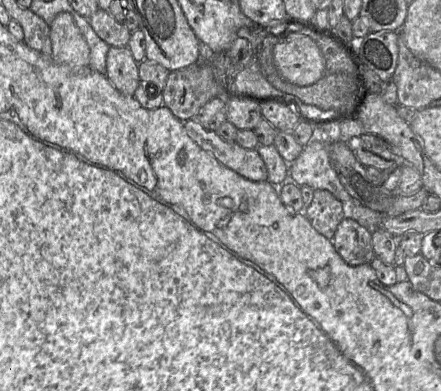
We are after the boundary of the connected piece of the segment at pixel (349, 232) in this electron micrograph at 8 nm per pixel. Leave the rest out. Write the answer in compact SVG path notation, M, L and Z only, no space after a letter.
M345 217L335 232L332 243L341 258L351 266L370 263L375 257L372 231L351 217Z

